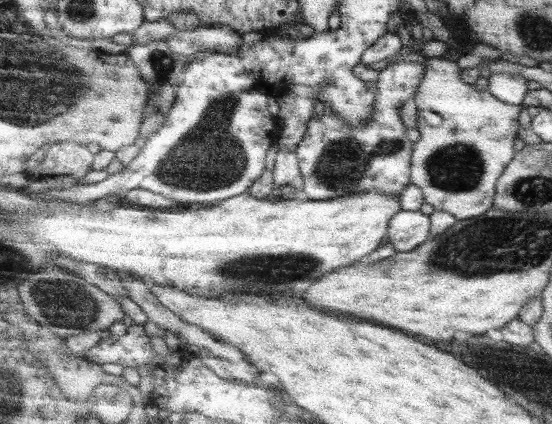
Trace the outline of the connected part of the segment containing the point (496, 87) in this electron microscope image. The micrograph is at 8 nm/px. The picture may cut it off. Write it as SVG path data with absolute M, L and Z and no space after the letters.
M495 73L488 77L488 90L503 102L524 105L530 95L528 78L524 74Z

